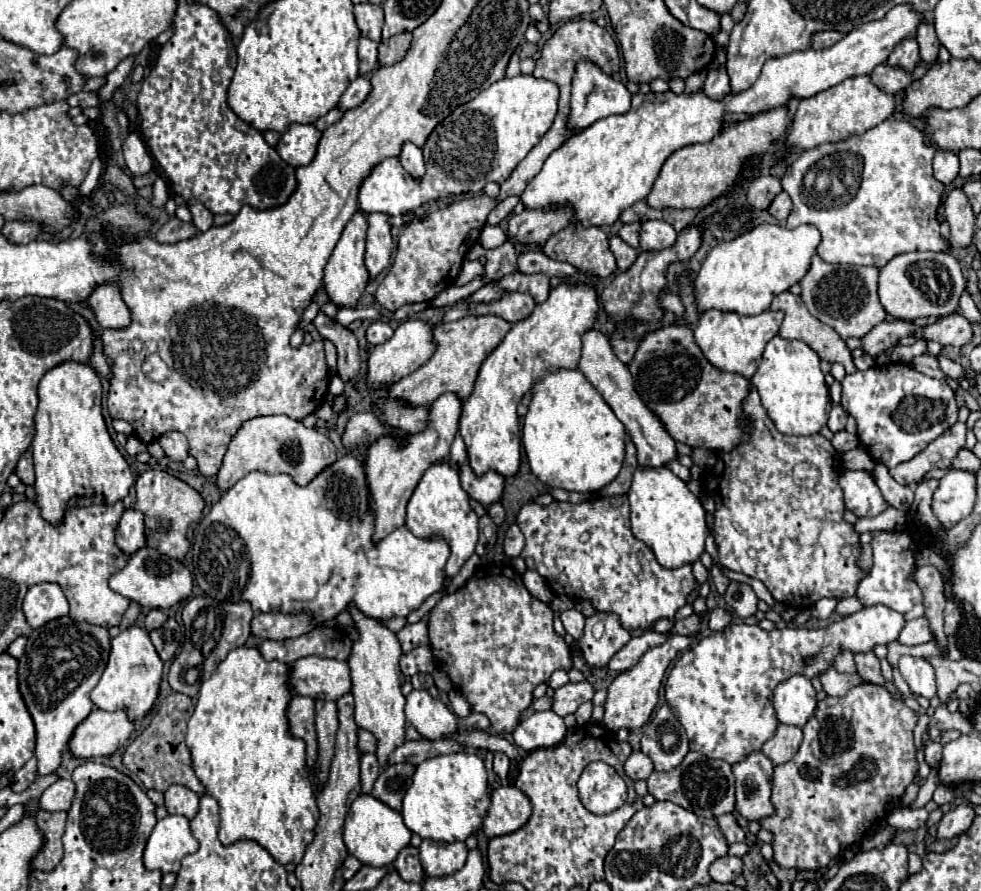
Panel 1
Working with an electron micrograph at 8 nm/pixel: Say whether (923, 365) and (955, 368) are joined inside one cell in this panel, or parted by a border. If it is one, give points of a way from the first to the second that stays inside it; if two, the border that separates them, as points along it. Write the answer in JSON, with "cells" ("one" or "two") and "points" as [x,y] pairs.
{"cells":"two","points":[[938,357],[939,367],[941,368],[941,371],[943,371],[943,373],[947,375],[947,377],[957,380]]}

